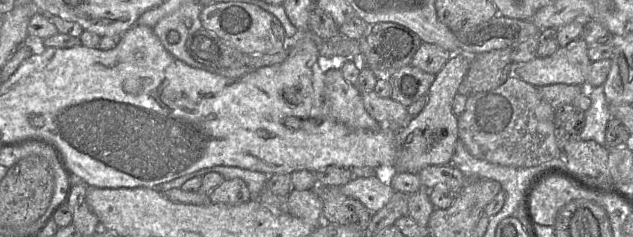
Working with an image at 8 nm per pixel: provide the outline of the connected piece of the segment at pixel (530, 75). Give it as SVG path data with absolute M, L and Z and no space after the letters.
M583 38L571 41L564 47L559 47L556 52L547 57L538 57L515 65L514 74L523 81L541 87L551 84L568 84L586 86L587 75L592 61L588 57L589 45Z

